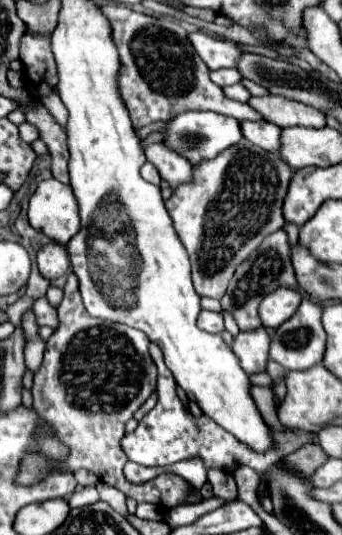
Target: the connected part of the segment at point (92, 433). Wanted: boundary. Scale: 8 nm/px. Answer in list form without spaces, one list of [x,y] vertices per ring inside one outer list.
[[[71,273],[67,277],[67,285],[63,287],[65,295],[61,303],[57,305],[57,315],[59,315],[59,327],[51,335],[45,347],[45,357],[41,367],[33,375],[33,407],[43,413],[47,421],[59,431],[59,439],[71,447],[71,459],[67,461],[67,467],[71,471],[77,469],[89,469],[93,471],[101,481],[105,481],[111,487],[117,487],[123,491],[127,497],[135,499],[137,503],[151,503],[159,509],[173,509],[179,505],[179,499],[187,495],[187,483],[179,479],[173,473],[165,473],[163,479],[151,479],[147,483],[135,485],[129,483],[123,475],[123,467],[127,463],[127,455],[123,455],[123,449],[119,441],[125,435],[125,423],[133,417],[133,413],[149,399],[149,395],[155,391],[155,363],[147,351],[145,345],[145,335],[141,331],[135,331],[127,325],[119,323],[107,323],[103,319],[93,319],[87,315],[83,303],[81,303],[81,293],[79,293],[79,281]]]

